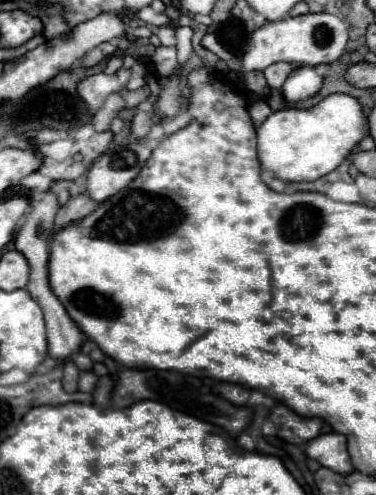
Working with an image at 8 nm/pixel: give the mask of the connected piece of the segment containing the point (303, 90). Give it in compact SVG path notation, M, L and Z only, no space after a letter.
M311 66L295 68L287 82L283 84L283 96L289 102L303 102L307 98L313 98L323 86L323 76L319 76Z

